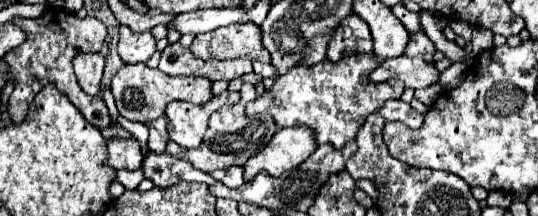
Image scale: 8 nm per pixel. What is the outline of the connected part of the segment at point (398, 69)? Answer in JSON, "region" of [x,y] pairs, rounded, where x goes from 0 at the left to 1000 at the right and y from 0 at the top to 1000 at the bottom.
{"region":[[[736,264],[736,273],[717,273],[706,310],[699,310],[688,347],[691,384],[710,384],[721,366],[743,366],[755,403],[777,412],[777,403],[799,403],[814,384],[818,338],[803,292],[784,282],[781,264]]]}

